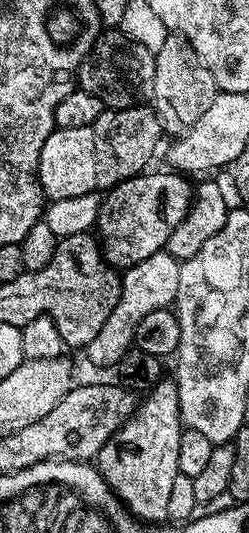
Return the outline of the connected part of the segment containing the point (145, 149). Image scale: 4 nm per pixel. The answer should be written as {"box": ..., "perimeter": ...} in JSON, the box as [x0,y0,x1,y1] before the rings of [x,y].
{"box":[38,102,164,201],"perimeter":[[[139,102],[133,108],[104,110],[96,122],[76,130],[55,128],[40,150],[38,184],[47,201],[76,198],[76,194],[105,193],[120,182],[147,171],[150,159],[164,139],[153,107]]]}

